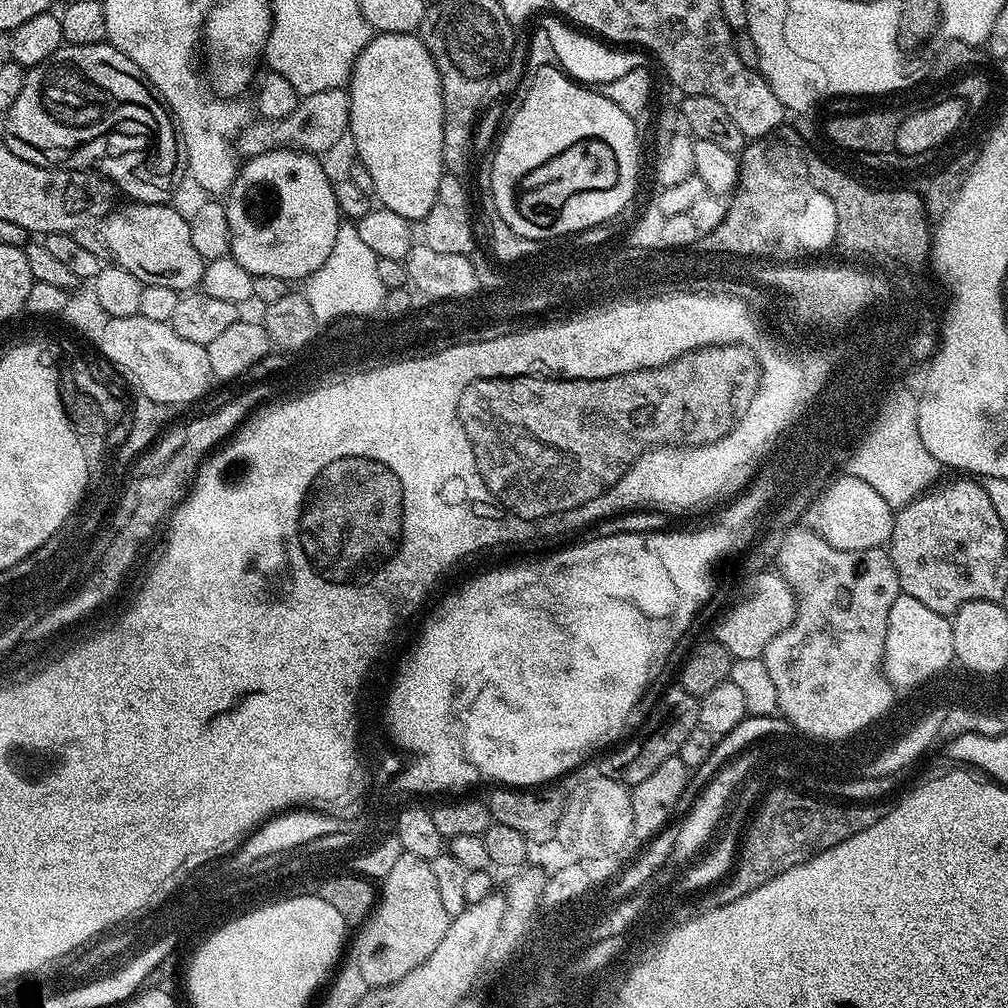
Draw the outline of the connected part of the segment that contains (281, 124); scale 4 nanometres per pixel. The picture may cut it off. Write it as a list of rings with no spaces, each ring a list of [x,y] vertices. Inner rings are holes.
[[[331,88],[303,97],[300,105],[286,118],[267,120],[256,118],[236,137],[234,144],[241,153],[249,157],[266,154],[275,148],[294,148],[313,154],[328,152],[340,139],[350,132],[349,93],[344,88]],[[256,120],[256,121],[255,121]],[[244,151],[244,152],[243,152]]]

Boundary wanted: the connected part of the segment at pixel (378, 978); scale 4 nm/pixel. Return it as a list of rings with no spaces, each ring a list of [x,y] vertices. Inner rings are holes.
[[[404,852],[397,862],[391,867],[378,888],[378,899],[368,919],[359,926],[356,933],[356,941],[352,944],[352,952],[356,955],[354,967],[360,971],[360,977],[373,988],[386,987],[388,984],[396,984],[400,977],[409,969],[422,966],[434,950],[446,938],[446,930],[450,923],[450,917],[442,906],[442,898],[438,895],[438,886],[434,883],[434,870],[431,863],[414,854]]]

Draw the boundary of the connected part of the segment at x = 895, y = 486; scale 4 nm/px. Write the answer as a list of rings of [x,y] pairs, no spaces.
[[[902,390],[893,391],[882,406],[880,423],[863,444],[858,454],[854,454],[855,463],[852,468],[864,476],[870,488],[899,510],[905,504],[912,503],[917,496],[929,491],[937,483],[936,476],[940,476],[942,469],[929,460],[928,453],[921,448],[920,440],[916,436],[913,424],[912,407],[906,394]]]

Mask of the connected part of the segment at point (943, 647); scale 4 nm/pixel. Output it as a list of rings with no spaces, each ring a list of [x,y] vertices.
[[[903,594],[896,597],[894,606],[890,606],[890,618],[886,618],[884,672],[890,672],[896,683],[912,684],[912,681],[920,680],[930,672],[946,669],[955,652],[952,621],[949,617],[930,610],[930,606],[922,606],[918,598]]]

